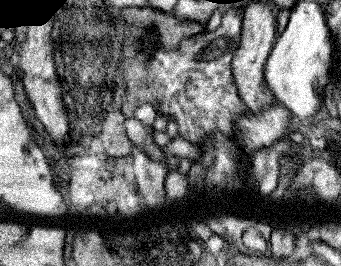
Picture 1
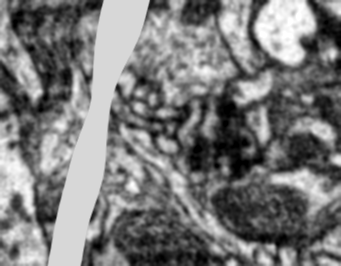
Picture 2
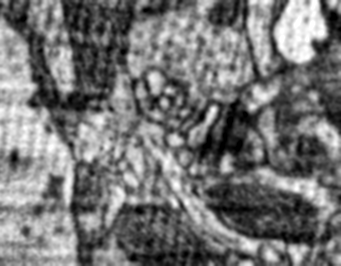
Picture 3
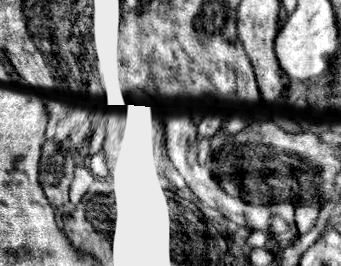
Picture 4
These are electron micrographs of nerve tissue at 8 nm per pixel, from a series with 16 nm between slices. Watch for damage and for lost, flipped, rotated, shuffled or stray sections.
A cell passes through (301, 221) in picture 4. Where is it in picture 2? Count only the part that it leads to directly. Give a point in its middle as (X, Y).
(287, 257)

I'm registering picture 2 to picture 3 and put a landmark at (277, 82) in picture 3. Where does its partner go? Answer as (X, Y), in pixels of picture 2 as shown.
(266, 82)

